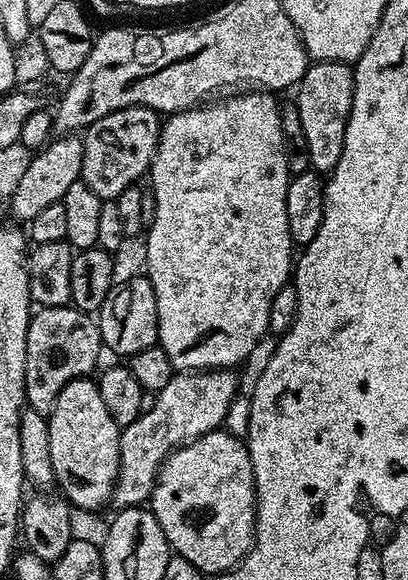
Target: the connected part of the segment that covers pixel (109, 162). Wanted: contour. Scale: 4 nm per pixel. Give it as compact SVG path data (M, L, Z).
M133 106L122 108L116 112L105 114L105 118L97 118L82 133L83 161L81 179L99 199L115 200L126 188L138 185L139 179L148 175L151 160L159 145L160 113L152 108Z

